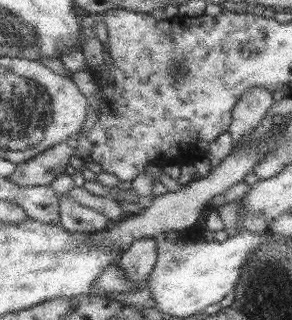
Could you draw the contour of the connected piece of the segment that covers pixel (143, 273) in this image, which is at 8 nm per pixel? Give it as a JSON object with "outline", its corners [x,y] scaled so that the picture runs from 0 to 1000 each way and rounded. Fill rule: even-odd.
{"outline":[[[541,744],[462,753],[411,803],[408,822],[445,888],[493,888],[541,816]]]}

